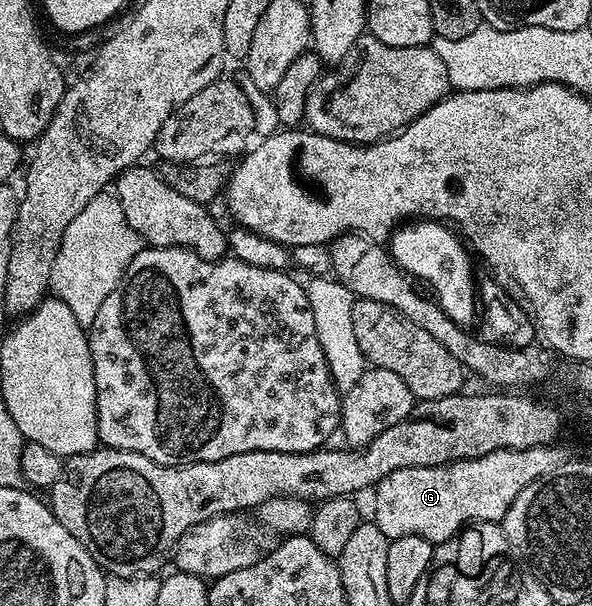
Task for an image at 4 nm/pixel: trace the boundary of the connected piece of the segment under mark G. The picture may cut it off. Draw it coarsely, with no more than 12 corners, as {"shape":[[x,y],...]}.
{"shape":[[552,446],[441,467],[377,484],[389,540],[434,545],[497,523],[558,462]]}

